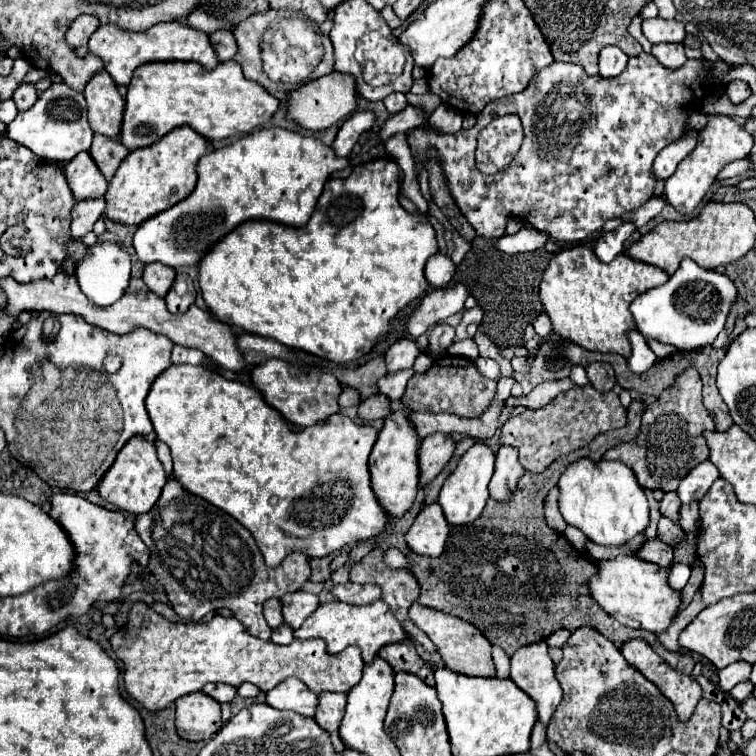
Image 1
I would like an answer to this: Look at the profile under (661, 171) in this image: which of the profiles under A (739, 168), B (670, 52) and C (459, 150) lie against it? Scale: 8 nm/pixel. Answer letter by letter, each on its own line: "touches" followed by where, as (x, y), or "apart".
A: apart
B: apart
C: touches (658, 154)

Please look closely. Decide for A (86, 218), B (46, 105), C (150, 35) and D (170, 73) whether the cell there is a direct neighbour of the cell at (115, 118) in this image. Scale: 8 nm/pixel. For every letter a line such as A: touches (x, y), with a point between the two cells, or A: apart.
A: apart
B: touches (87, 113)
C: touches (110, 76)
D: touches (122, 118)

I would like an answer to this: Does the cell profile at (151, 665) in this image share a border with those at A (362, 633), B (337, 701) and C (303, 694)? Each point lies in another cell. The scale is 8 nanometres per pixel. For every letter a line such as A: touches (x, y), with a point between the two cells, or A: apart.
A: touches (335, 653)
B: touches (333, 692)
C: touches (295, 678)

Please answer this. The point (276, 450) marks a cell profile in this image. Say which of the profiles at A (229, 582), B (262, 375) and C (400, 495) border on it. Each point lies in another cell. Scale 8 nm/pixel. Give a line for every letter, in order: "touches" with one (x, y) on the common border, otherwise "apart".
A: touches (242, 525)
B: touches (285, 417)
C: touches (370, 478)

